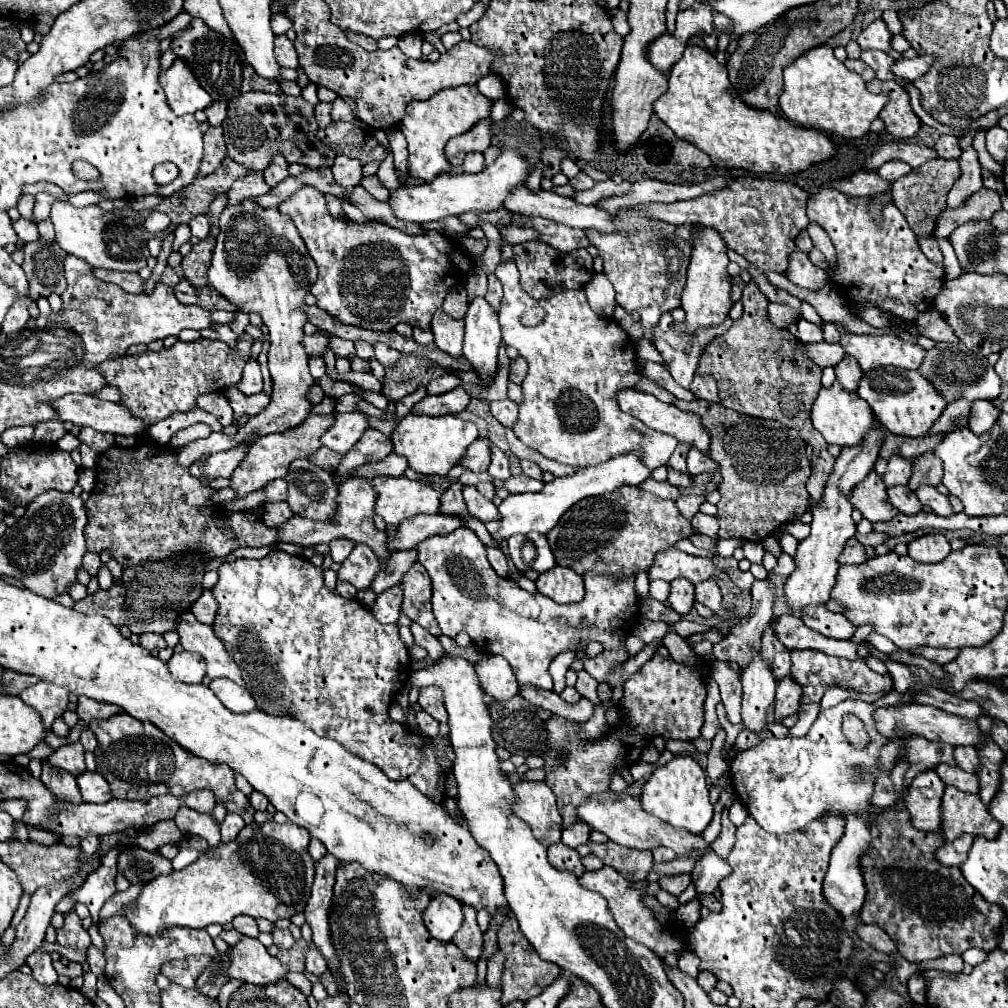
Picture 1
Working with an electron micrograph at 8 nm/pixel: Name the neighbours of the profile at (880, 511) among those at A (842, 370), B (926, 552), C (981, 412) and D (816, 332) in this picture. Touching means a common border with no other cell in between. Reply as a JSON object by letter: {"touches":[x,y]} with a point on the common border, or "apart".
{"A":"apart","B":"apart","C":"apart","D":"apart"}

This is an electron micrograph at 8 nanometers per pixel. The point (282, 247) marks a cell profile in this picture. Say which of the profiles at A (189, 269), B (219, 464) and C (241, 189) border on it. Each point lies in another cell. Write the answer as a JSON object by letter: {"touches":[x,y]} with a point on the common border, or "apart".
{"A":{"touches":[210,261]},"B":{"touches":[228,448]},"C":{"touches":[242,200]}}

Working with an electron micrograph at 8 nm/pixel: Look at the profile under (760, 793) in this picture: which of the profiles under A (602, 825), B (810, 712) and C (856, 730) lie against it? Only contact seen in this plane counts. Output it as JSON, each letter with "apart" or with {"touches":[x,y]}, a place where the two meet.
{"A":"apart","B":{"touches":[808,730]},"C":{"touches":[861,724]}}

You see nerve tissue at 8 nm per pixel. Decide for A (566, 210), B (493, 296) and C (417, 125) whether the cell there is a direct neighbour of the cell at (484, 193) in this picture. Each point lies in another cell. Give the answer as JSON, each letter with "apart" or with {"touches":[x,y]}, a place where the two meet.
{"A":{"touches":[509,192]},"B":"apart","C":{"touches":[432,180]}}

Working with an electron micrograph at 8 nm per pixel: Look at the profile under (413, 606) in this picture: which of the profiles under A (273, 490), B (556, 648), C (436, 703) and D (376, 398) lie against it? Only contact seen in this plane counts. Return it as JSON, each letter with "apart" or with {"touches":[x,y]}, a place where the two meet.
{"A":"apart","B":{"touches":[431,596]},"C":"apart","D":"apart"}

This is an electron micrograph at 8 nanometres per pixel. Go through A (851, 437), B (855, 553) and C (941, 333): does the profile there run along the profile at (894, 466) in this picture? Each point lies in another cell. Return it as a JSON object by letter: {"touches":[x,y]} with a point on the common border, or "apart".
{"A":"apart","B":"apart","C":"apart"}

